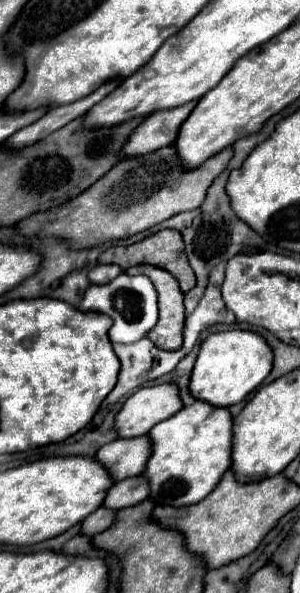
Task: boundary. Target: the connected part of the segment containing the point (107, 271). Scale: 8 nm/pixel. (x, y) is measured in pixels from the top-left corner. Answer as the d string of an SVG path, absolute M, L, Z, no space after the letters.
M96 265L90 269L88 279L94 285L104 285L104 283L110 283L112 279L116 279L116 275L120 275L120 273L122 273L122 269L118 265Z

